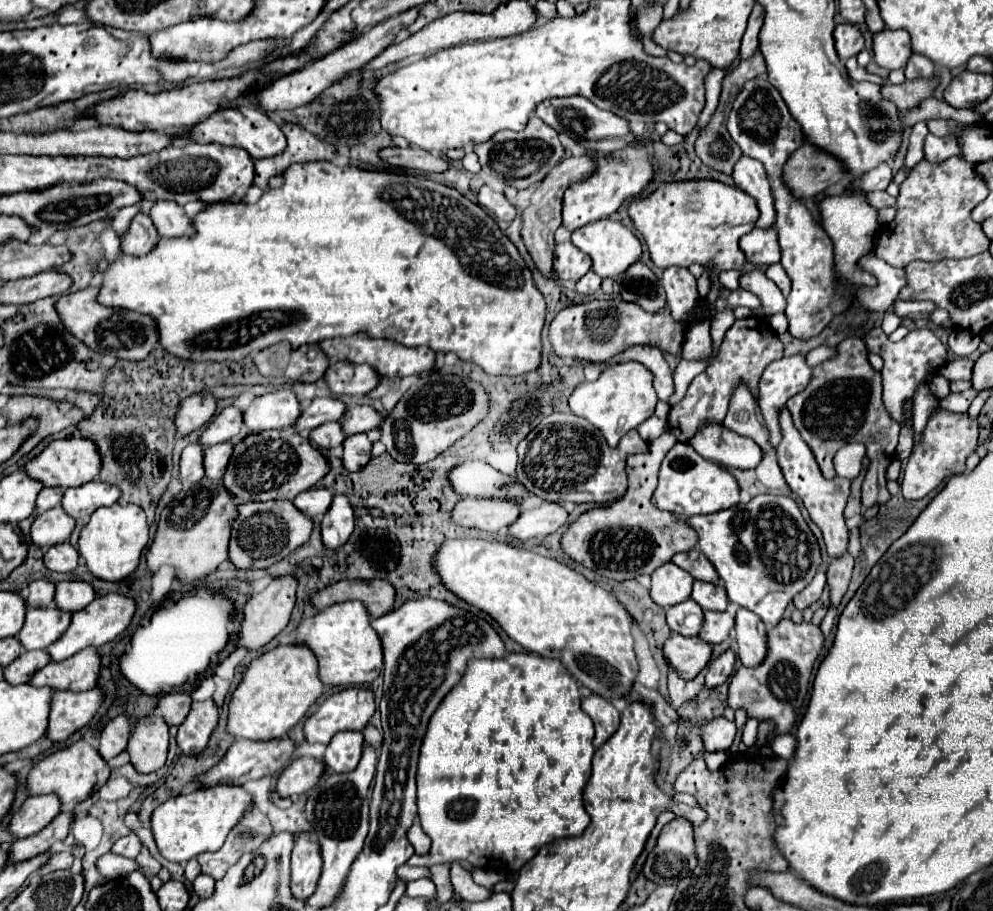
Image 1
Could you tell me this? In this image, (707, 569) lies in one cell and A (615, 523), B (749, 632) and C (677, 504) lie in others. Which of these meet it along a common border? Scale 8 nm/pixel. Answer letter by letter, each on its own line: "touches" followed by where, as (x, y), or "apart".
A: touches (682, 551)
B: apart
C: apart

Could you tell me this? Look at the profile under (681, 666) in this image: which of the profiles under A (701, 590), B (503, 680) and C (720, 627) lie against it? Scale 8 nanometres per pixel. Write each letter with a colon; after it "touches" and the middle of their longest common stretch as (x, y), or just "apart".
A: apart
B: apart
C: touches (704, 640)

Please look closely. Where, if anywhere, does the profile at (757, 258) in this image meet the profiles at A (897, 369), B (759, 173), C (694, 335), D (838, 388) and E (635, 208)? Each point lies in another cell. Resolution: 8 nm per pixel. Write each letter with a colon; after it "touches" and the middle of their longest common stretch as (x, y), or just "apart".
A: apart
B: touches (764, 227)
C: apart
D: apart
E: touches (740, 245)

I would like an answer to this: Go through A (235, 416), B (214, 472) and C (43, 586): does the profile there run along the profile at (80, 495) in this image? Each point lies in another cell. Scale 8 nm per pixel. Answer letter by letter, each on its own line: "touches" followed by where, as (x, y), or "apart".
A: apart
B: apart
C: apart

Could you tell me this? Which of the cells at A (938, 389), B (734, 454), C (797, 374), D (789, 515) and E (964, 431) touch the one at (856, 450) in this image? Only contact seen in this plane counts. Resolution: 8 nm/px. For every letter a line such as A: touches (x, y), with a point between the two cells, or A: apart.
A: apart
B: apart
C: apart
D: apart
E: apart

